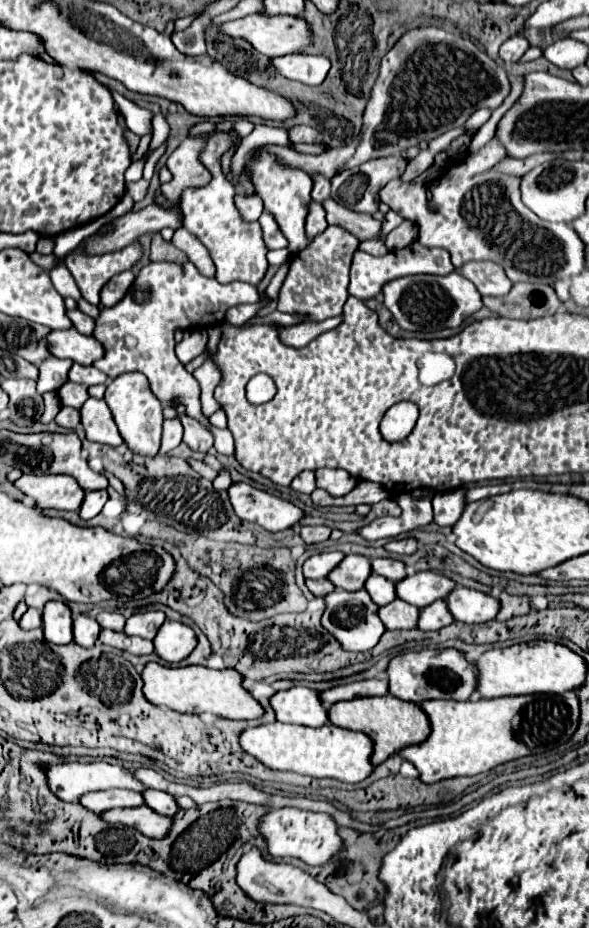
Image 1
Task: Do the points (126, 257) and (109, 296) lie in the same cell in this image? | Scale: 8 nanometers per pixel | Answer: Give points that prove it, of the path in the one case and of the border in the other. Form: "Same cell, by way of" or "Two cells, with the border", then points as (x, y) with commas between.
Two cells, with the border (100, 302), (100, 293), (101, 290), (105, 287), (105, 284), (108, 284), (108, 281), (112, 280), (113, 276), (116, 276), (121, 272), (131, 271)

